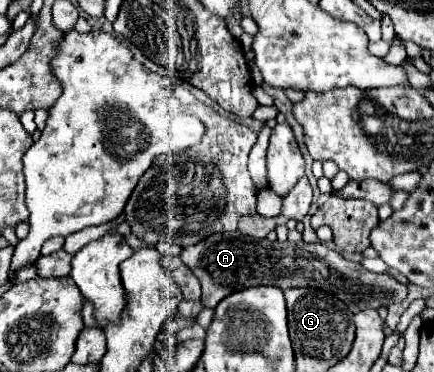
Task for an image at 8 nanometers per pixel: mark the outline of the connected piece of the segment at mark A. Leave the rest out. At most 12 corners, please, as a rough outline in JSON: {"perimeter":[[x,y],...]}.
{"perimeter":[[231,231],[181,251],[203,305],[253,285],[319,287],[353,313],[407,287],[325,243]]}

